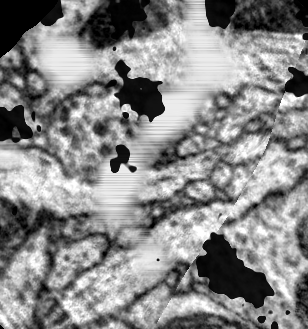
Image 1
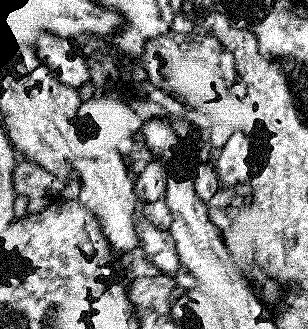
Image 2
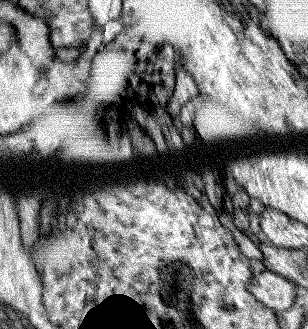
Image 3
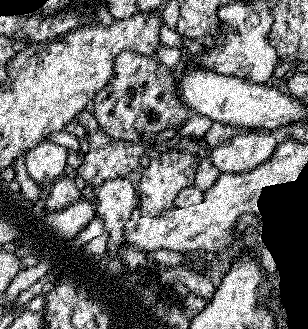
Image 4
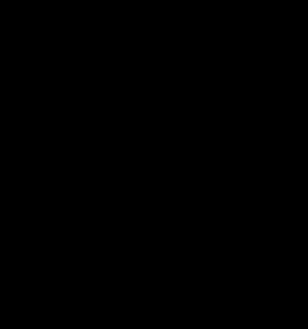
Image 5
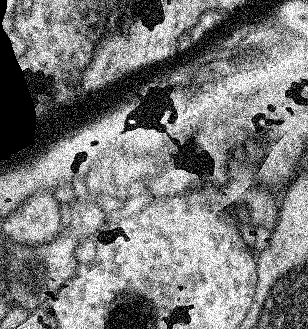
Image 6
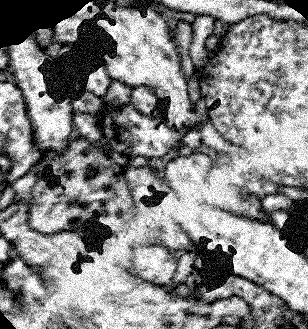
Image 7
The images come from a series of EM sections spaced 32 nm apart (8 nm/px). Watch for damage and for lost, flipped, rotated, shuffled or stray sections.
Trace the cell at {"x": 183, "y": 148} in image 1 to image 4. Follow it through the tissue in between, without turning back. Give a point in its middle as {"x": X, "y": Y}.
{"x": 62, "y": 194}

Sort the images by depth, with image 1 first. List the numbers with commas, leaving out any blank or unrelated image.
1, 2, 6, 3, 7, 4

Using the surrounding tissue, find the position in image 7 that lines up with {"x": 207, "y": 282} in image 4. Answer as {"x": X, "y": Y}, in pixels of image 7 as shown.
{"x": 198, "y": 23}

